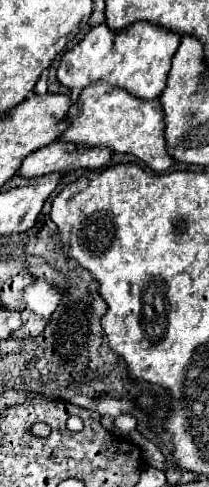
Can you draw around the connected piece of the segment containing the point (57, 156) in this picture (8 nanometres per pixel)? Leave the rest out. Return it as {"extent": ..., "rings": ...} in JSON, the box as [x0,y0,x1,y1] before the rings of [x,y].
{"extent":[19,140,111,178],"rings":[[[55,140],[45,148],[29,154],[19,168],[19,176],[37,178],[51,172],[71,172],[77,168],[97,170],[107,166],[111,160],[111,150],[101,146],[77,146],[63,140]]]}

